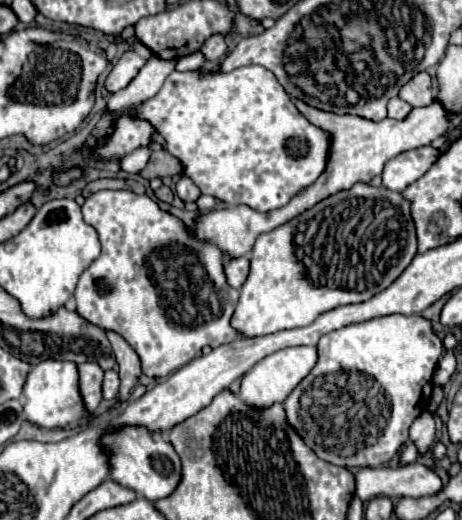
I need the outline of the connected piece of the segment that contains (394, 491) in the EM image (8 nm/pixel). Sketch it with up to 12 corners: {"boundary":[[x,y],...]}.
{"boundary":[[422,463],[364,467],[356,495],[436,495],[442,481]]}

